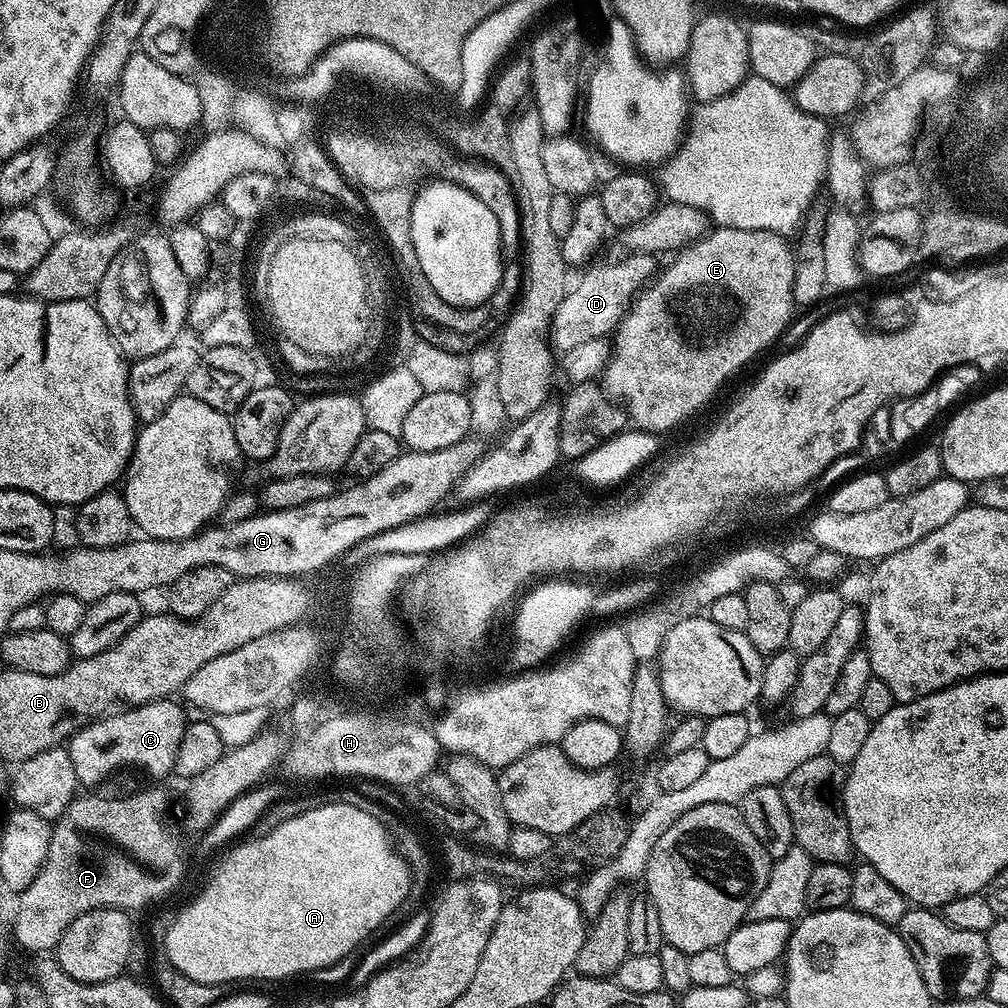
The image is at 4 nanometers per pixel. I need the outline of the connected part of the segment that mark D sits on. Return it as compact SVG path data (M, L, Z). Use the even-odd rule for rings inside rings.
M634 252L625 257L625 260L616 260L601 268L589 267L589 272L565 291L550 329L550 344L557 353L574 350L574 346L590 342L590 338L604 338L613 333L636 293L656 275L658 264L652 261L655 259L649 253Z

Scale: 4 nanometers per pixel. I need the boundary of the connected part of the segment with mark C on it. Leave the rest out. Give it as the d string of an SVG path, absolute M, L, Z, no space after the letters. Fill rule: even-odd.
M175 699L151 700L148 704L137 704L113 711L107 716L101 716L83 728L76 729L66 741L70 754L70 762L74 762L74 774L81 785L100 784L111 772L119 768L141 768L152 776L169 775L174 766L174 758L178 752L178 742L182 740L182 730L186 723L186 715L175 704Z

